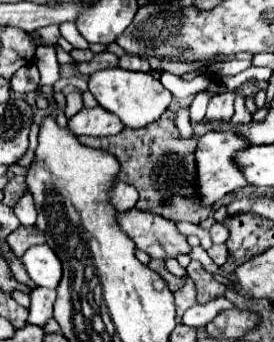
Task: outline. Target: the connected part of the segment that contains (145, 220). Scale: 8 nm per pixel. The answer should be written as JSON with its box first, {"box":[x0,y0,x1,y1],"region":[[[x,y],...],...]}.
{"box":[116,209,190,259],"region":[[[128,209],[118,211],[116,219],[120,229],[136,243],[136,247],[146,251],[152,259],[176,257],[190,251],[186,237],[176,231],[176,225],[160,215]]]}

